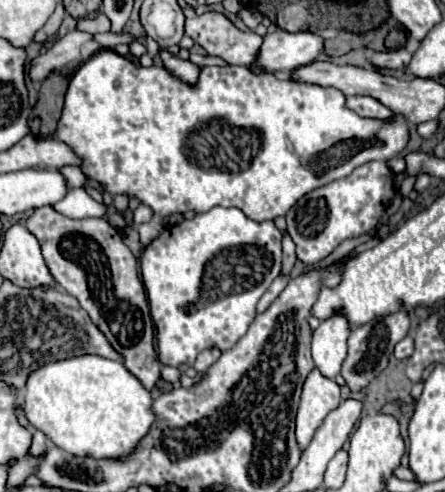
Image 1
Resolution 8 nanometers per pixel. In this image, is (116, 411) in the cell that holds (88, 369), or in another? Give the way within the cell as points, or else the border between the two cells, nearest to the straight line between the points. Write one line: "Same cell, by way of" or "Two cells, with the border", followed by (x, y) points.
Same cell, by way of (102, 392)

